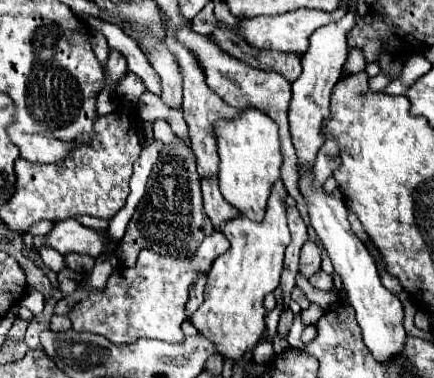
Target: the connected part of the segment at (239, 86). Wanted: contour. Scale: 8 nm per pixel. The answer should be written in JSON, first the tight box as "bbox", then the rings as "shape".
{"bbox":[178,29,334,275],"shape":[[[182,29],[182,33],[178,33],[178,39],[196,55],[198,63],[202,65],[202,69],[204,69],[204,73],[206,73],[206,83],[208,83],[208,87],[214,89],[228,105],[232,105],[232,107],[236,107],[236,109],[242,109],[242,107],[256,107],[256,109],[264,111],[270,119],[274,119],[274,121],[278,123],[278,127],[280,127],[280,149],[283,159],[281,166],[282,181],[288,191],[288,195],[294,197],[296,200],[296,208],[300,211],[301,217],[308,227],[309,240],[314,241],[314,243],[322,249],[321,269],[331,275],[334,272],[334,267],[328,257],[326,249],[324,249],[322,242],[310,225],[305,199],[298,187],[299,175],[296,166],[297,156],[292,143],[292,137],[290,137],[290,127],[288,127],[288,105],[290,105],[290,97],[292,97],[290,83],[288,83],[280,73],[274,73],[274,71],[260,71],[260,69],[254,69],[252,65],[246,65],[244,61],[238,61],[238,59],[232,57],[232,55],[226,55],[208,35],[198,35],[198,33],[190,31],[190,29]]]}

